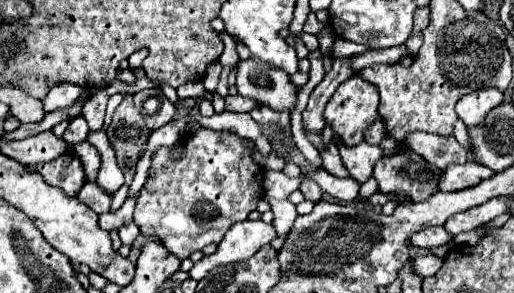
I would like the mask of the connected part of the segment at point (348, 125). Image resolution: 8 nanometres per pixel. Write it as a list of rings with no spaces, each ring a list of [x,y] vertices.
[[[353,75],[343,85],[337,87],[337,91],[333,93],[333,97],[329,99],[329,103],[325,107],[323,117],[327,123],[333,125],[335,135],[345,145],[353,147],[363,141],[363,133],[367,131],[369,125],[373,125],[375,117],[379,117],[377,105],[379,105],[379,91],[375,89],[375,85],[371,85],[369,81],[363,81],[363,77],[359,77],[359,75]]]

